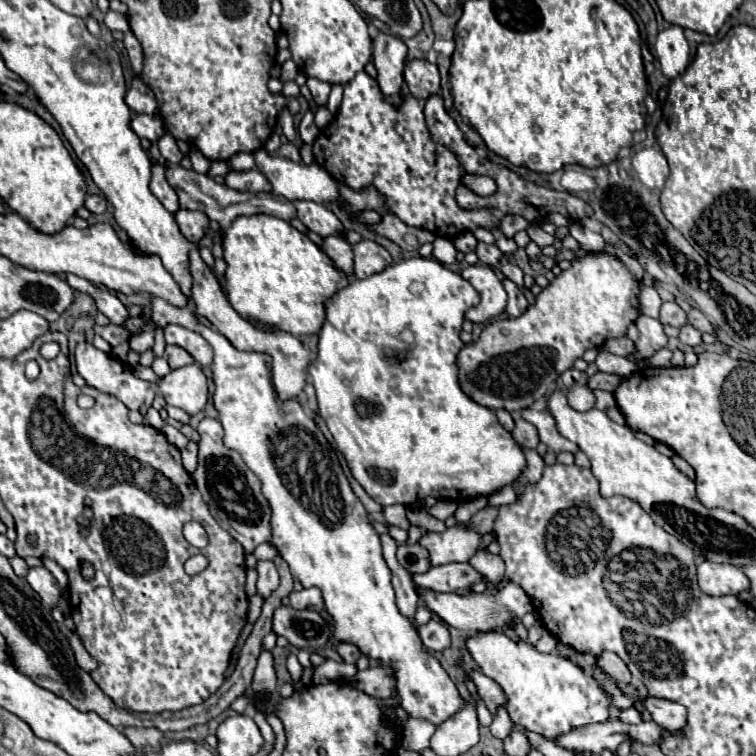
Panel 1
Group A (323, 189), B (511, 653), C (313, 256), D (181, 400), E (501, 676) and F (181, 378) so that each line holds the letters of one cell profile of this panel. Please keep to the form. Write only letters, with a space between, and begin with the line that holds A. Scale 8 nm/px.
A
B E
C
D F

